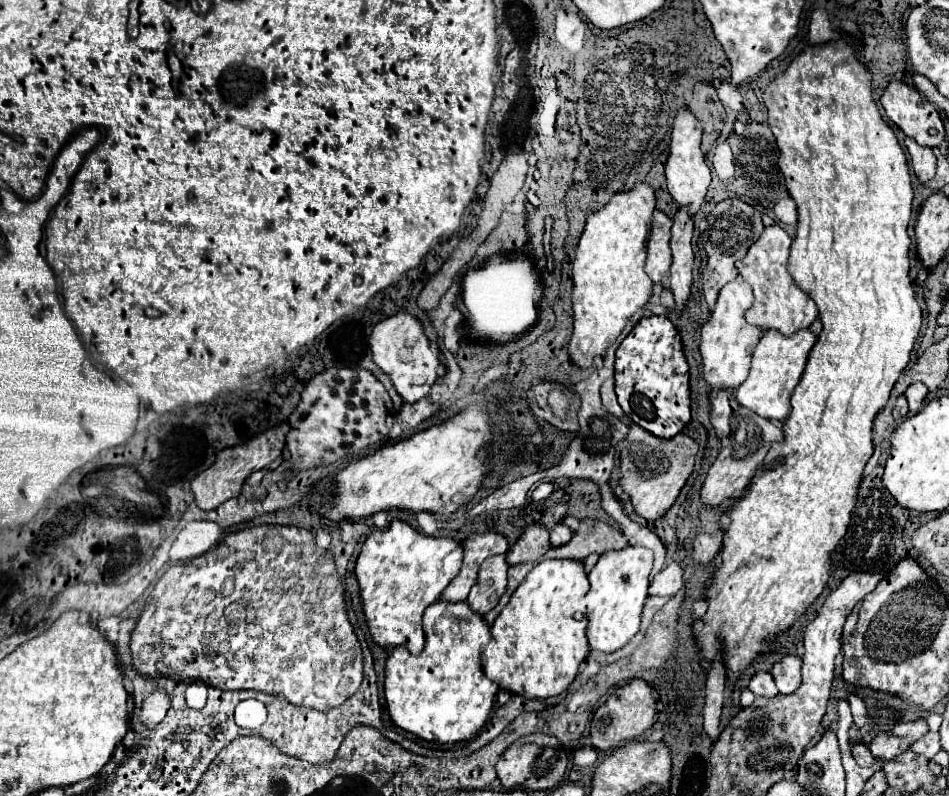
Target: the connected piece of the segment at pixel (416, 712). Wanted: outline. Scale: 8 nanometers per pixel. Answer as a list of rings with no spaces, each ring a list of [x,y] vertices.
[[[433,602],[423,614],[423,632],[425,632],[425,648],[419,656],[411,656],[407,648],[395,647],[385,664],[385,702],[391,720],[405,732],[411,732],[427,742],[437,744],[455,744],[461,740],[473,738],[481,726],[487,722],[499,686],[483,674],[481,668],[481,650],[491,640],[491,632],[487,622],[471,612],[465,602]]]

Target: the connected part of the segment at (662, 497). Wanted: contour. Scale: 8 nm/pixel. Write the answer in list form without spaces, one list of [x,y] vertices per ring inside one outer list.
[[[631,424],[629,434],[619,444],[619,448],[621,448],[619,484],[621,484],[623,492],[629,496],[635,512],[649,522],[663,518],[665,512],[669,510],[669,506],[679,496],[679,490],[683,488],[683,484],[687,482],[687,478],[693,470],[697,442],[693,438],[689,438],[687,434],[677,434],[669,440],[657,438],[653,434],[647,434],[647,430],[643,430],[641,426]]]

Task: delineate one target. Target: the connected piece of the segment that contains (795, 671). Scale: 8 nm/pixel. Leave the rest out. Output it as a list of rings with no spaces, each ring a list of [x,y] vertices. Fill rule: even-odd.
[[[785,656],[779,664],[771,670],[777,688],[781,694],[791,694],[801,686],[801,658],[797,656]]]

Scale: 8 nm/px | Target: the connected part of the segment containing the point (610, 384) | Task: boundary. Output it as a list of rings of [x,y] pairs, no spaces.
[[[607,378],[603,384],[601,384],[601,402],[603,406],[615,416],[615,418],[621,418],[623,416],[623,410],[617,402],[617,396],[615,396],[615,380],[613,378]]]

